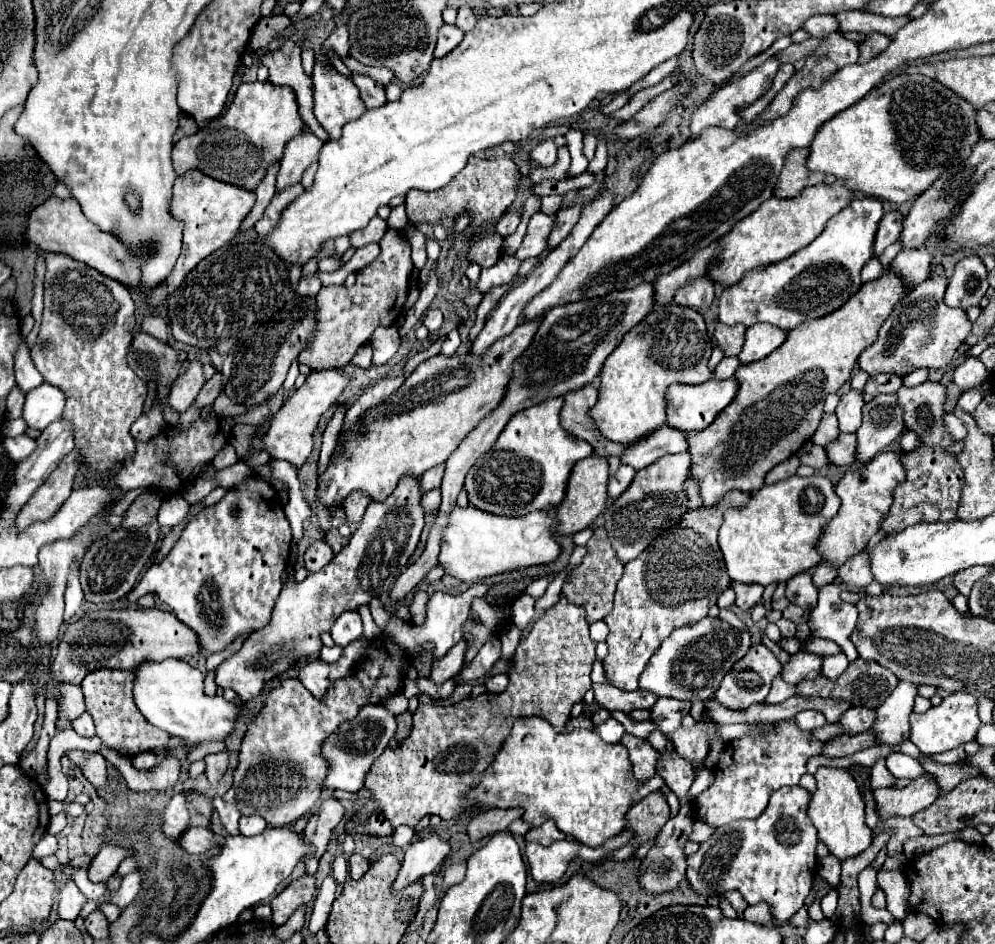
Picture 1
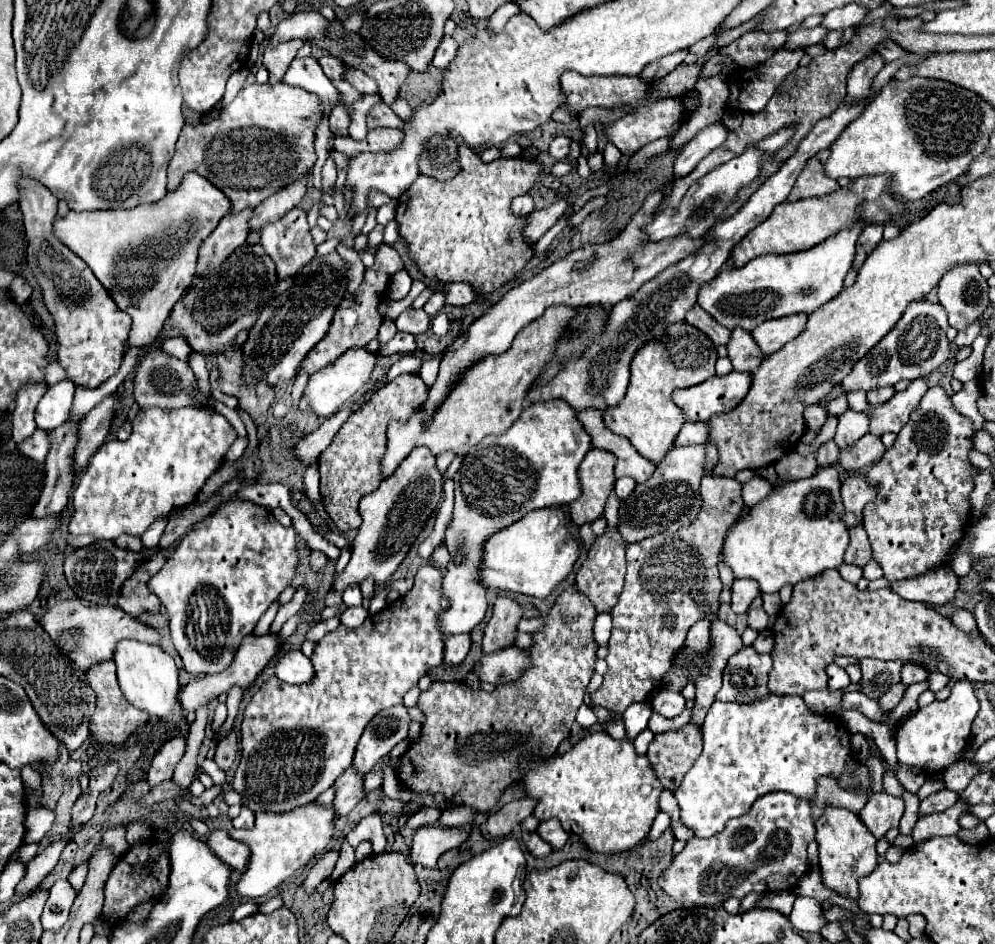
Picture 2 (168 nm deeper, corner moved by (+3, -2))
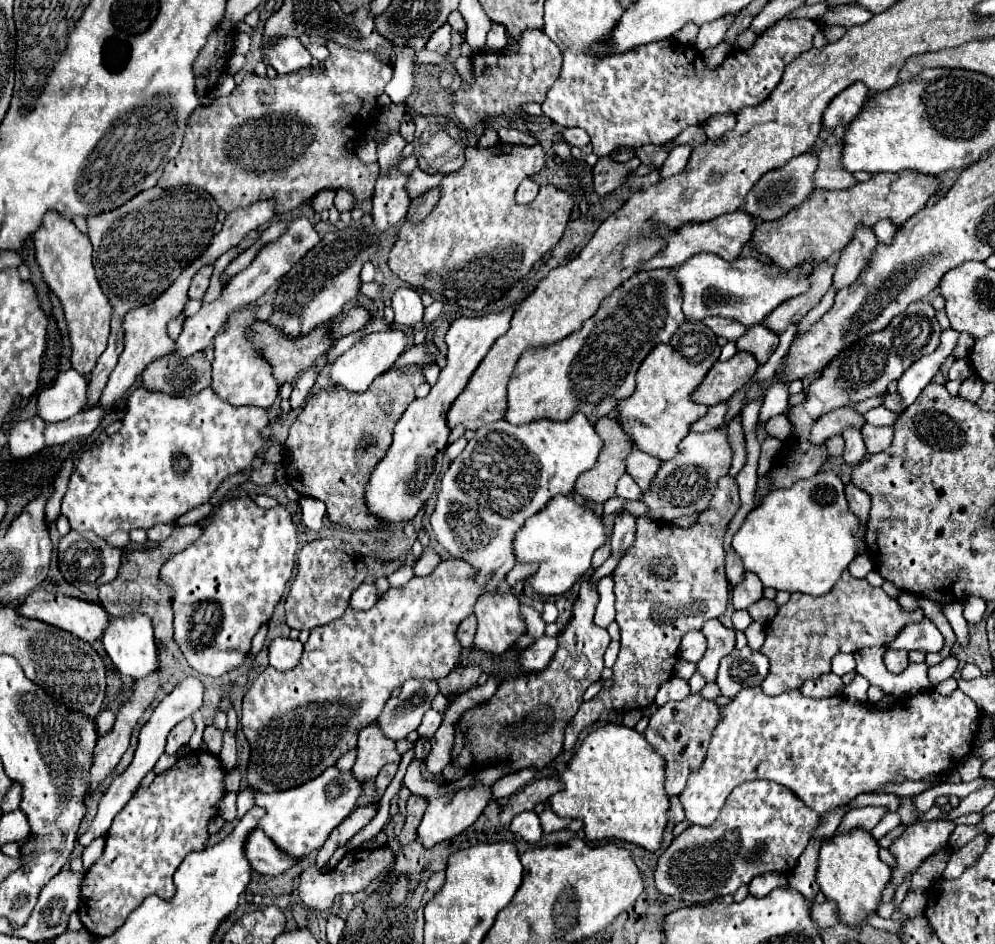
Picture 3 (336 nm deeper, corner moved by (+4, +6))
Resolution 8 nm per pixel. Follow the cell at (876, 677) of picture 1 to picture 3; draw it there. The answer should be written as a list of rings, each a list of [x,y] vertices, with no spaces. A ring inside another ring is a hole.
[[[887,650],[885,654],[885,666],[889,672],[899,674],[905,670],[905,666],[909,664],[909,652],[901,652],[901,650]]]

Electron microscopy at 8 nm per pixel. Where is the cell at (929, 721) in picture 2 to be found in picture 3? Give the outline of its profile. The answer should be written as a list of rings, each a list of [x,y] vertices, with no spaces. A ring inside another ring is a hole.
[[[745,688],[741,690],[731,704],[723,706],[721,708],[721,722],[717,724],[717,728],[713,730],[713,738],[711,738],[711,744],[709,744],[709,750],[707,750],[707,758],[703,762],[703,766],[689,776],[689,782],[683,790],[683,794],[679,796],[681,802],[683,802],[683,808],[685,808],[685,814],[687,814],[687,820],[691,820],[693,824],[699,824],[699,826],[709,826],[717,820],[719,816],[719,810],[721,806],[725,804],[727,796],[731,794],[731,790],[747,780],[771,780],[771,782],[777,782],[777,784],[783,784],[785,788],[789,788],[797,798],[801,798],[809,808],[813,808],[819,816],[825,816],[827,812],[831,810],[837,810],[837,808],[843,808],[847,806],[855,796],[859,794],[873,794],[875,790],[883,788],[885,784],[901,784],[901,782],[919,782],[931,774],[943,774],[947,770],[953,770],[959,766],[959,762],[963,760],[965,754],[969,754],[969,748],[973,748],[973,740],[975,740],[975,734],[979,732],[979,708],[977,704],[965,696],[961,690],[955,690],[951,696],[943,696],[935,690],[925,690],[925,692],[919,692],[915,696],[907,696],[907,698],[897,698],[889,704],[889,708],[885,710],[875,710],[875,706],[869,706],[869,704],[851,704],[847,702],[843,696],[831,696],[831,698],[825,698],[825,700],[813,700],[813,698],[807,698],[803,696],[799,690],[791,690],[791,692],[783,692],[779,696],[767,696],[761,688]]]

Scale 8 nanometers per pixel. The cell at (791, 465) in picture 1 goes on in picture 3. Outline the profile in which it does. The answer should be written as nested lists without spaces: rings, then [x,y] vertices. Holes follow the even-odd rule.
[[[725,430],[689,432],[679,444],[679,454],[661,464],[649,492],[643,494],[643,502],[651,508],[651,518],[655,522],[671,522],[679,516],[703,512],[713,498],[717,480],[729,472],[731,456],[733,450]]]

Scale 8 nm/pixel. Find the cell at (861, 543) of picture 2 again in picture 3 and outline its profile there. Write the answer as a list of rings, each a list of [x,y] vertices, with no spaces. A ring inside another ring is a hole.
[[[849,484],[845,486],[845,492],[847,492],[847,502],[849,502],[849,510],[861,520],[861,536],[865,534],[865,522],[867,522],[867,516],[869,516],[869,508],[871,508],[871,498],[867,492],[859,490],[855,484]]]

